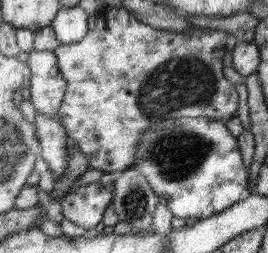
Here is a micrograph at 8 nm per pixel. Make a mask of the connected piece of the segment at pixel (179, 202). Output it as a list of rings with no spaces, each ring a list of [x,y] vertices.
[[[179,117],[179,119],[159,119],[151,125],[137,147],[134,165],[148,180],[154,193],[168,204],[174,217],[197,217],[208,219],[221,214],[246,196],[249,179],[244,165],[237,139],[227,131],[221,121],[213,121],[207,117]]]

